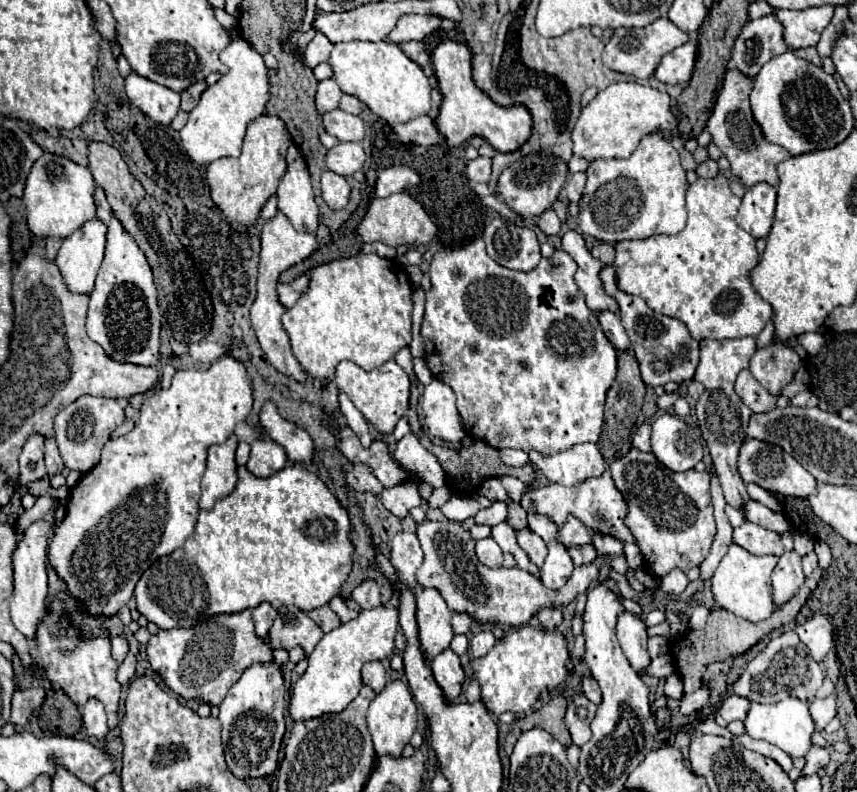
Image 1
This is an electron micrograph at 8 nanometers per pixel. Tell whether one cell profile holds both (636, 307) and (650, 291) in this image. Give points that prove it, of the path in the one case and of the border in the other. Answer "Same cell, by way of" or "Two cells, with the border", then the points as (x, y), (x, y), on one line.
Two cells, with the border (613, 265), (617, 272), (617, 285), (622, 292), (640, 296), (654, 312), (680, 320), (680, 322), (683, 322), (688, 327), (692, 338), (699, 341)

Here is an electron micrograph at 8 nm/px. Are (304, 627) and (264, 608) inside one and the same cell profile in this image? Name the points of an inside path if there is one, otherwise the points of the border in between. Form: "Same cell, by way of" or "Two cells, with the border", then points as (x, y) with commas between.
Two cells, with the border (266, 640), (268, 630), (270, 630), (272, 624), (274, 623), (274, 620), (276, 619), (276, 616), (278, 615), (277, 609)

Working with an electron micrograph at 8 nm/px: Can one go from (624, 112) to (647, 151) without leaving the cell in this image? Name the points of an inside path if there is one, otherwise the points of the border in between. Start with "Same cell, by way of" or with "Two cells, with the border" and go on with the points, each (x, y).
Two cells, with the border (592, 162), (630, 157), (632, 152), (640, 145), (644, 136), (649, 136), (650, 134), (662, 135)

